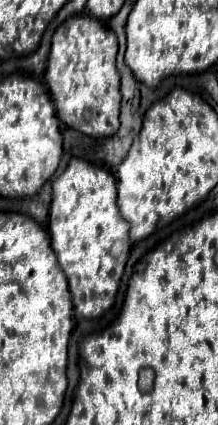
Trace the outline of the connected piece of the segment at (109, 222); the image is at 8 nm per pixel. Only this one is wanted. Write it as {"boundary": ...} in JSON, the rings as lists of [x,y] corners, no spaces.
{"boundary":[[[70,159],[66,171],[54,181],[48,233],[58,263],[68,277],[78,317],[100,319],[114,305],[118,283],[132,249],[128,231],[130,225],[120,217],[116,205],[114,177],[82,159]]]}

